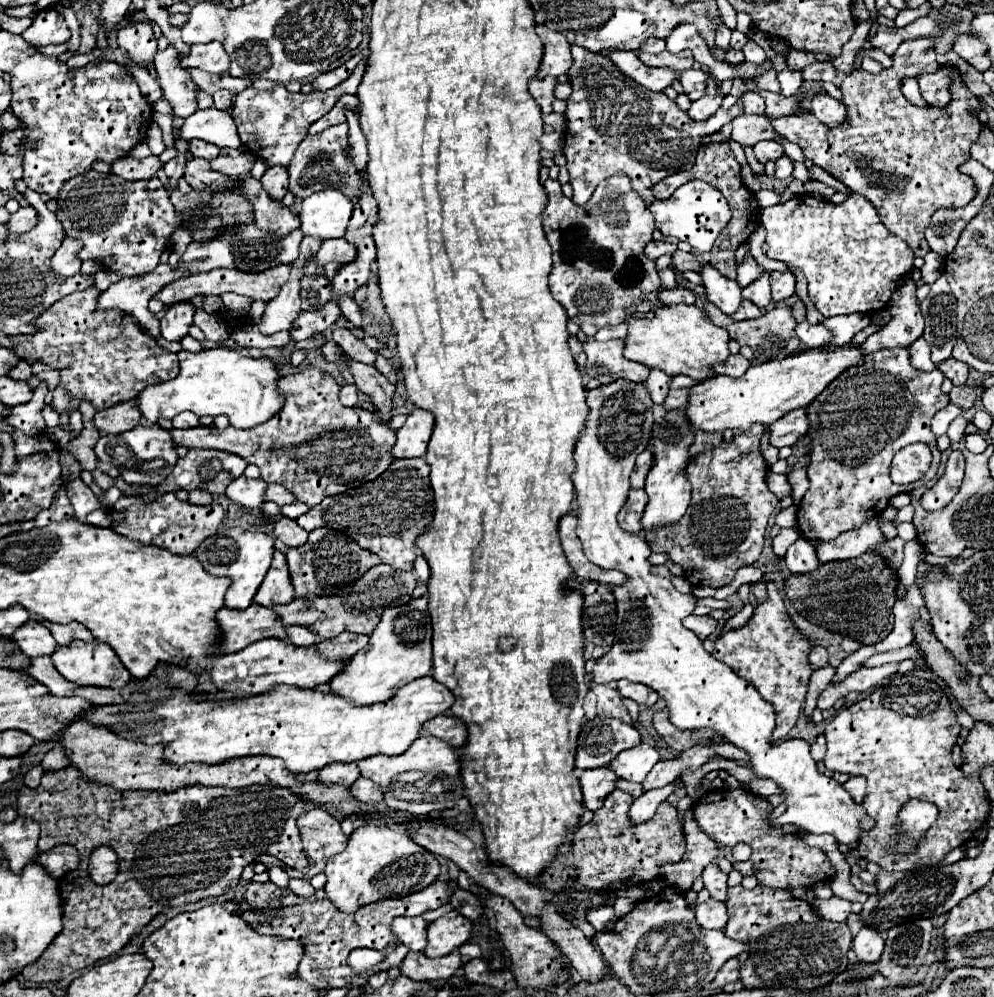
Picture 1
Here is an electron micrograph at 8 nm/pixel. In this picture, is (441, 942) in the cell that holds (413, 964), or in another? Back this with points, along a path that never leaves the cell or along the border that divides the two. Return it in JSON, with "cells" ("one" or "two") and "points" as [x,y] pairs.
{"cells":"two","points":[[424,951],[431,958],[440,958],[458,949]]}

